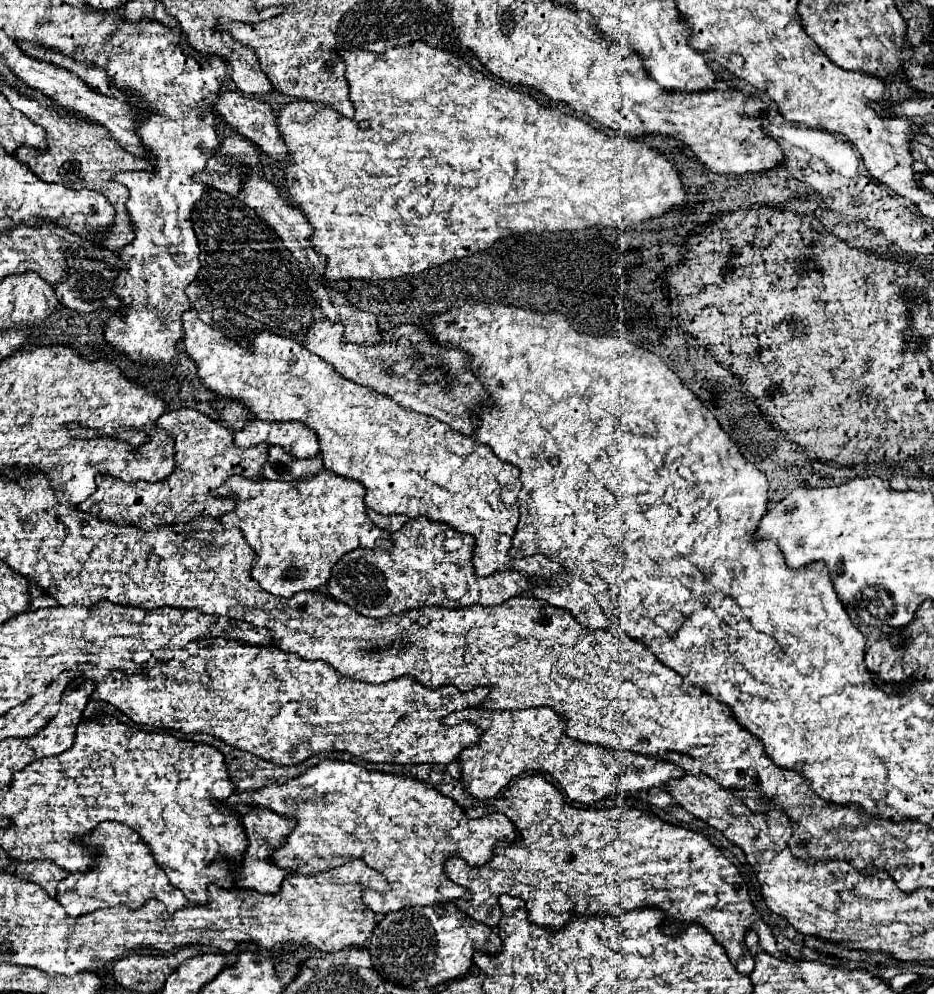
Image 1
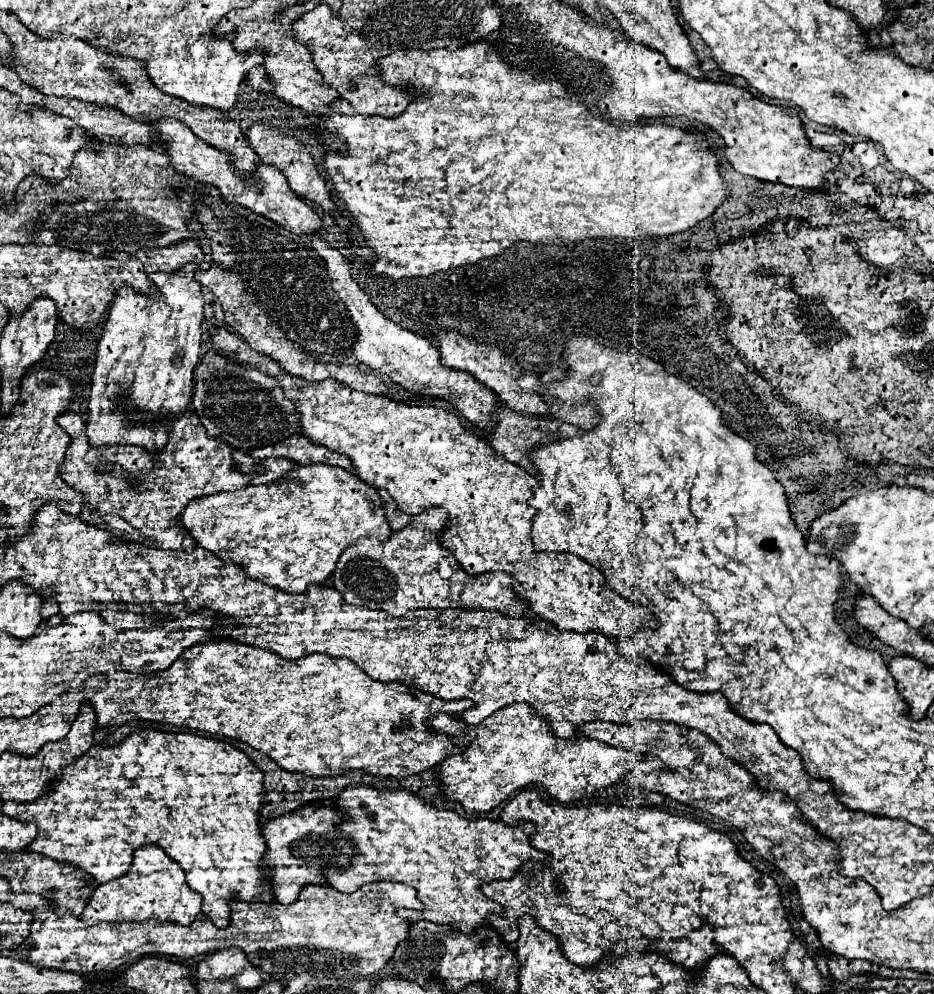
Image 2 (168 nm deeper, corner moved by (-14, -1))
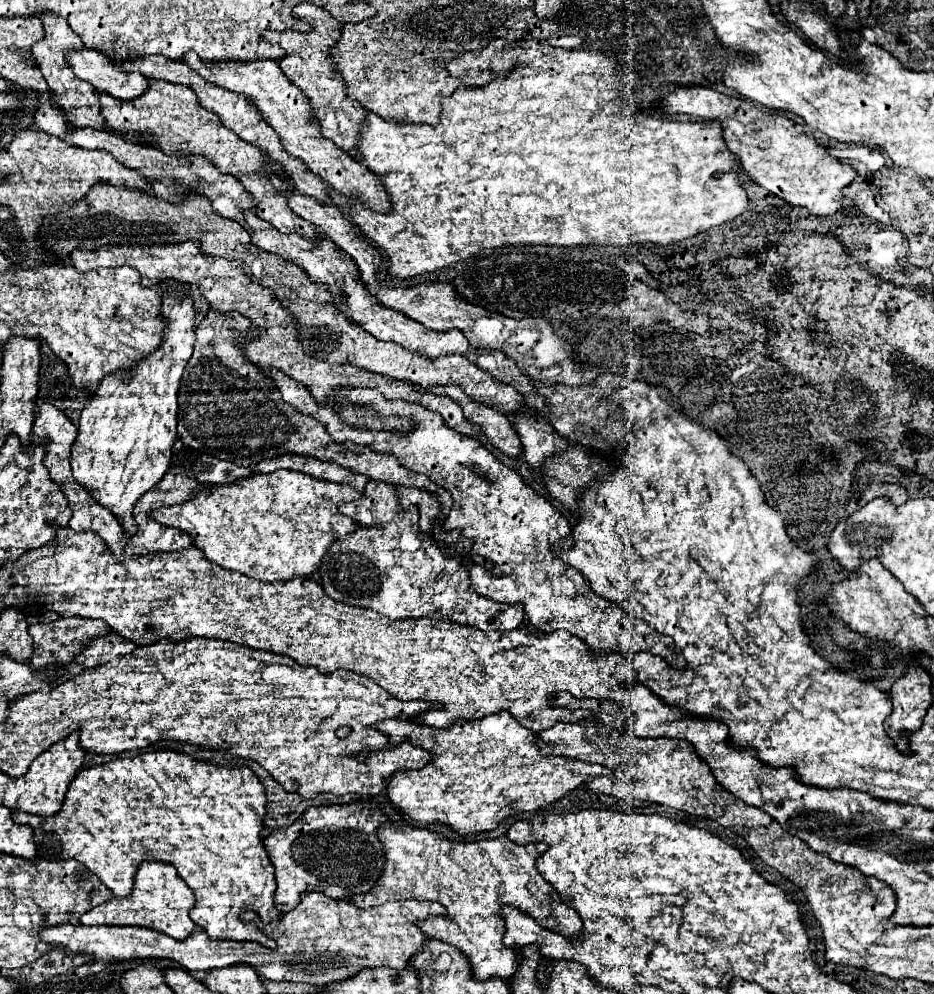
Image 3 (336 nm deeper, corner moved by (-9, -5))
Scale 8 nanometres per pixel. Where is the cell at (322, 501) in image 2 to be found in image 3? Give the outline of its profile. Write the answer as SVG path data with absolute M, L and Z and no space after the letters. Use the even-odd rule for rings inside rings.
M277 470L273 474L251 474L229 484L205 484L183 504L163 506L159 510L149 512L149 516L159 524L181 528L183 532L191 534L195 546L205 552L209 562L219 564L227 570L237 570L249 578L277 582L291 580L295 576L309 576L317 570L321 558L325 556L333 540L345 538L357 528L355 522L351 522L339 512L337 504L347 500L359 500L359 496L361 494L349 485L315 480L295 470Z

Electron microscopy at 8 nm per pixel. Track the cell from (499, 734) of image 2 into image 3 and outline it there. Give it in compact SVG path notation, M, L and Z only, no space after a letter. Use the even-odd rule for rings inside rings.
M509 712L489 714L469 722L459 718L449 728L431 728L397 718L381 720L375 728L389 736L391 746L411 742L437 756L421 770L401 770L399 776L391 776L385 790L389 800L415 822L439 822L459 836L489 832L509 816L539 810L563 798L589 776L595 776L593 770L599 770L595 764L563 756L543 758L535 746L537 736L519 726Z

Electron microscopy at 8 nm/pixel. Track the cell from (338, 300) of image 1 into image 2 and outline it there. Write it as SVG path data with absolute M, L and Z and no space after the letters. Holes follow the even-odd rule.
M318 234L304 236L304 244L308 244L308 248L312 248L312 252L320 252L320 256L324 256L324 264L328 266L328 280L331 280L332 288L348 308L348 316L352 318L352 324L356 328L356 338L358 338L352 344L352 354L358 362L366 364L368 368L380 370L382 374L390 376L392 382L400 384L402 388L406 388L412 394L432 396L432 398L450 402L464 418L468 418L482 430L492 428L490 412L496 410L496 396L494 396L494 392L490 392L490 388L486 388L476 378L468 376L466 372L442 366L440 352L436 352L432 348L420 348L422 344L426 344L426 346L432 344L430 340L418 336L416 332L402 328L396 322L392 324L392 320L386 318L370 302L370 298L360 290L360 286L356 284L356 280L350 274L350 262L336 248L332 248L322 236L318 236ZM360 330L366 330L366 332L360 334Z

